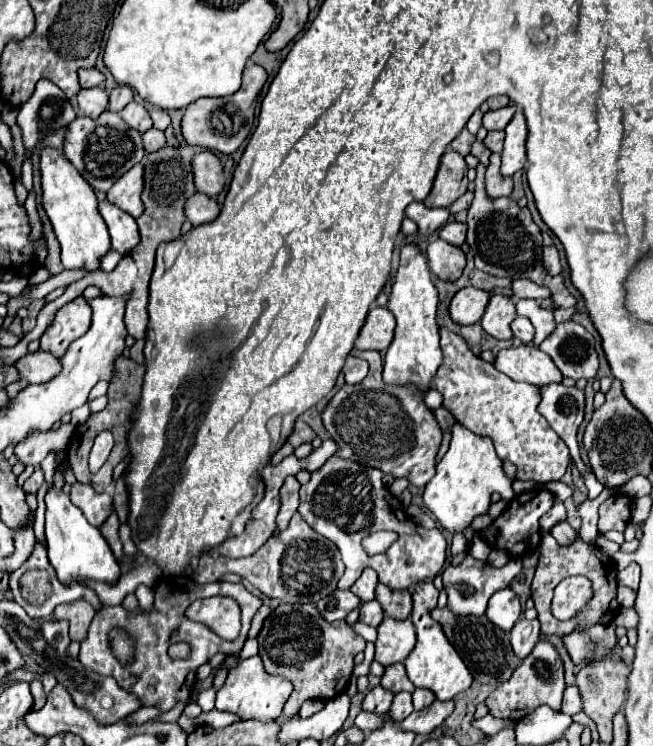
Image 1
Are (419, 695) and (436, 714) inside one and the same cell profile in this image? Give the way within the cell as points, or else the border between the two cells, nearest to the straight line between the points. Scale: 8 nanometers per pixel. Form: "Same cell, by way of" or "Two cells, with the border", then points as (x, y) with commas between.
Two cells, with the border (413, 711), (420, 711), (426, 709), (428, 706), (431, 706), (434, 703), (434, 700), (437, 699)

